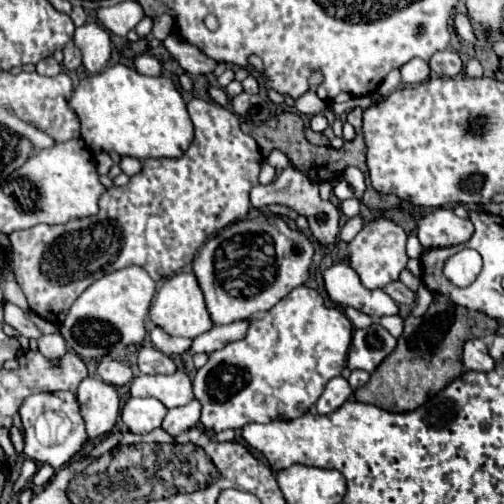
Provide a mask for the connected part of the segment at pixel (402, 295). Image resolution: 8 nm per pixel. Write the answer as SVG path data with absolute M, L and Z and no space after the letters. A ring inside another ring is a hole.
M400 280L386 284L386 286L384 286L384 292L386 292L394 302L398 302L398 304L406 304L406 306L412 306L412 304L414 304L414 296L416 296L416 294L414 294L410 288L406 288Z

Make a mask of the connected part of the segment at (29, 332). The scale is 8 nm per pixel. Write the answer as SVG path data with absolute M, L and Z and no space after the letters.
M6 302L6 306L4 306L4 322L10 324L10 326L14 326L22 336L26 336L30 340L38 340L42 336L42 332L38 330L38 326L32 324L16 304Z

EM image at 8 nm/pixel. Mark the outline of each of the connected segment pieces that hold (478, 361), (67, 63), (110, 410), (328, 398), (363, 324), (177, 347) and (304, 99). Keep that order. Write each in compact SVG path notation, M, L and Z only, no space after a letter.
M468 340L464 344L462 364L466 370L476 370L476 372L488 372L494 368L494 360L490 358L488 348L482 340Z
M66 44L64 46L64 62L62 64L64 64L66 70L76 70L82 64L80 50L74 44Z
M88 376L80 382L76 396L80 400L80 412L86 422L88 438L108 434L120 414L118 390L96 376Z
M342 376L332 378L332 380L326 384L322 396L318 398L316 410L318 410L320 414L330 414L330 412L334 412L336 408L340 408L350 396L352 396L352 388L348 386L348 382L346 382Z
M346 308L344 314L350 318L350 322L354 324L354 328L368 328L372 324L372 318L360 310L354 310L354 308Z
M154 328L154 330L150 332L150 340L152 340L152 344L154 344L160 352L164 352L166 356L180 356L180 354L188 352L190 346L192 346L192 340L190 340L190 338L168 336L162 328Z
M310 90L310 92L306 92L304 96L300 96L300 98L296 100L296 108L298 108L298 112L302 112L302 114L314 116L314 114L324 112L324 110L328 108L328 104L326 104L324 100L320 100L320 98Z

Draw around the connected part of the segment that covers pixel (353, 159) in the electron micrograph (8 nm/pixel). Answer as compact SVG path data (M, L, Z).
M354 108L354 128L356 128L356 138L352 142L346 142L344 148L340 150L334 150L334 148L324 148L324 146L312 146L306 138L304 138L304 124L300 120L298 114L292 114L292 112L282 112L270 120L266 120L264 124L242 124L242 130L246 134L250 134L256 142L258 142L258 148L260 152L266 156L270 154L274 148L282 150L294 168L302 170L304 174L308 174L312 180L316 182L322 182L322 180L328 180L330 176L334 176L336 172L342 172L346 166L358 166L364 176L368 174L368 168L366 168L366 142L364 142L364 136L362 136L362 112L364 108Z

